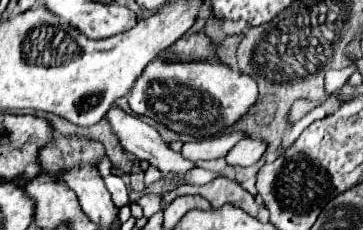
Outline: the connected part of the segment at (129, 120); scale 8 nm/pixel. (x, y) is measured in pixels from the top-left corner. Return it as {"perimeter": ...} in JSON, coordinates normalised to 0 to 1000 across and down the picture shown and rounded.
{"perimeter":[[[320,448],[309,457],[309,474],[298,474],[298,491],[287,500],[287,517],[303,535],[314,587],[325,596],[331,630],[369,665],[380,691],[408,700],[413,717],[435,726],[452,761],[479,743],[512,743],[529,735],[534,709],[507,691],[496,665],[474,657],[446,596],[435,587],[435,570],[424,552],[413,552],[408,535],[386,526],[380,509],[336,483]]]}

